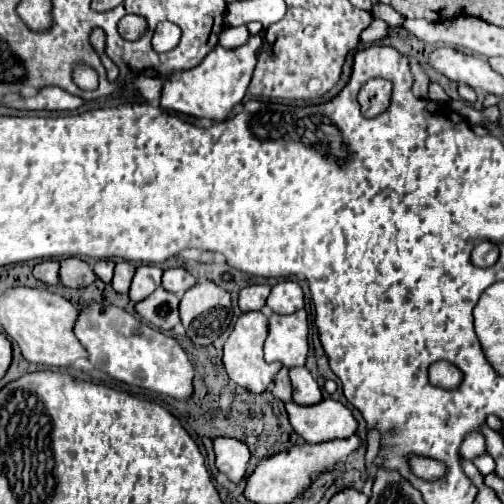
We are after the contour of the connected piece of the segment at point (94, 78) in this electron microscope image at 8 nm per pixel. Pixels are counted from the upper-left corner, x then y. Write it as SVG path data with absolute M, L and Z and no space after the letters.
M76 64L72 68L72 80L82 90L94 90L98 86L98 74L94 72L94 68L90 68L86 64Z

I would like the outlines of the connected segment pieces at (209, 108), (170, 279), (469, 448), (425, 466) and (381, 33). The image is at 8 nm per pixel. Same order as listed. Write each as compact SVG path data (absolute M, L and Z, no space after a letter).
M260 34L250 36L244 46L238 48L222 48L216 46L202 62L200 66L188 70L188 72L176 72L176 76L168 76L164 80L164 90L160 98L160 106L166 110L176 110L182 114L190 114L196 118L210 118L216 122L226 120L234 106L242 102L246 88L250 84L258 52L262 48Z
M174 268L174 270L166 270L162 276L162 288L172 292L172 294L182 294L186 292L190 286L194 286L196 280L194 276L184 270L184 268Z
M470 432L468 438L464 438L464 442L460 446L460 454L466 460L472 460L484 452L486 452L486 446L484 446L484 436L480 432Z
M410 458L410 464L412 464L412 470L420 476L420 478L426 478L426 480L436 480L444 474L444 466L440 462L434 462L434 460L420 460L420 458Z
M374 18L372 24L364 30L364 42L366 42L366 44L378 42L378 40L382 40L382 38L386 38L386 36L388 36L388 26L386 26L386 22L382 22L380 18Z

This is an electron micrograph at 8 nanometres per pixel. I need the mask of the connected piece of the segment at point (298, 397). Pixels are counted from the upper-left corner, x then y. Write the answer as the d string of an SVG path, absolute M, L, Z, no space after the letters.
M294 368L290 370L290 380L294 386L294 402L300 406L312 406L322 402L322 390L318 382L312 378L312 374L306 368Z

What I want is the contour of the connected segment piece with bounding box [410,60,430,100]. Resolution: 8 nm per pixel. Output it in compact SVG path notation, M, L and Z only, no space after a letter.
M410 60L410 66L412 66L412 74L414 74L412 92L414 92L418 98L426 100L426 98L428 98L428 84L430 84L430 80L428 80L428 76L424 74L424 70L416 64L416 60Z

